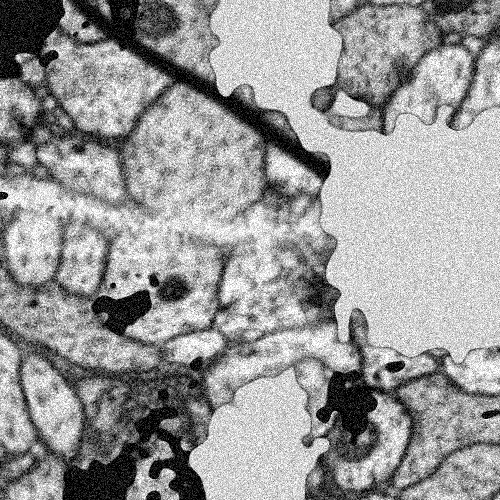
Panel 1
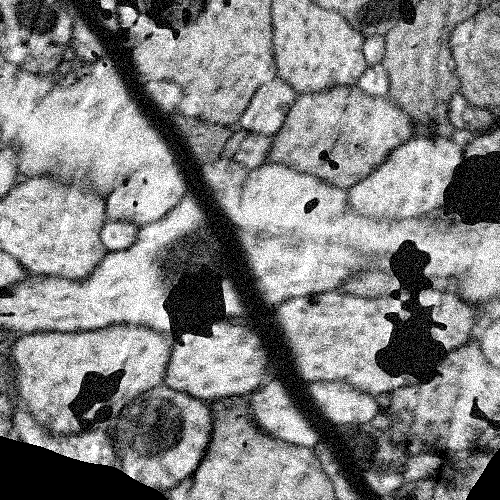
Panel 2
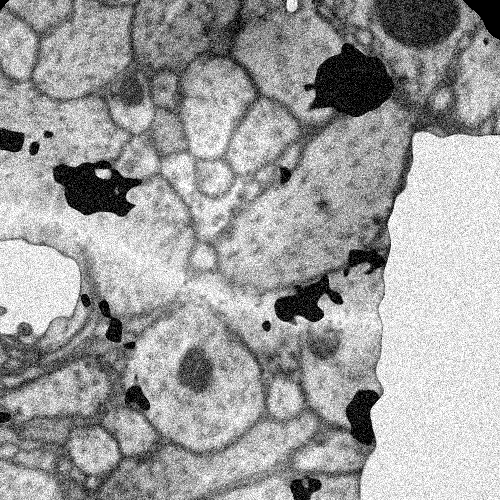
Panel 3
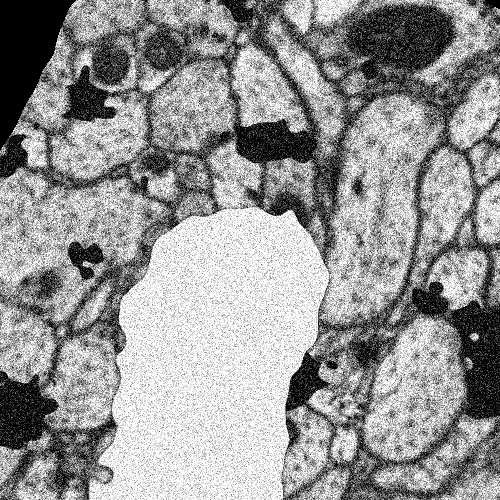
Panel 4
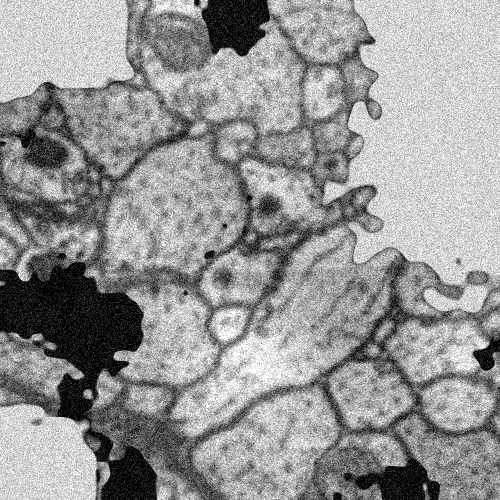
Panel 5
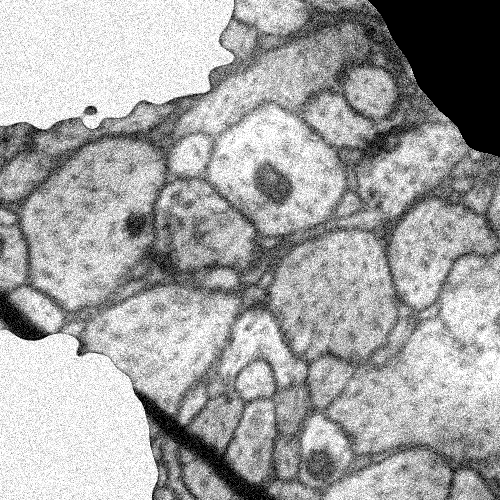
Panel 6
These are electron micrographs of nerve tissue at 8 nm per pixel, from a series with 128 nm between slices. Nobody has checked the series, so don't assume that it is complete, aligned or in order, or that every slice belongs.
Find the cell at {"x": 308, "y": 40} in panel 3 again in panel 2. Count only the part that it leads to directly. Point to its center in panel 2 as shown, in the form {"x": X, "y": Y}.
{"x": 420, "y": 176}

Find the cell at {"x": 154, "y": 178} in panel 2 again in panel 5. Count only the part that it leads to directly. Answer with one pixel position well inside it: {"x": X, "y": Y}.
{"x": 243, "y": 274}

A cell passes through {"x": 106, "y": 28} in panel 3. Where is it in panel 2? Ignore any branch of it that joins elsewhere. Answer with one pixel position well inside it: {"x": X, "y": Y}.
{"x": 313, "y": 48}

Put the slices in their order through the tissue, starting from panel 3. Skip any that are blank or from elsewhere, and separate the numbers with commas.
3, 6, 4, 1, 5, 2

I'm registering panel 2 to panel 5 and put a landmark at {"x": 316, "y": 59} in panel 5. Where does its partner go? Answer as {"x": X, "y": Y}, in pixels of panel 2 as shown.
{"x": 290, "y": 71}

